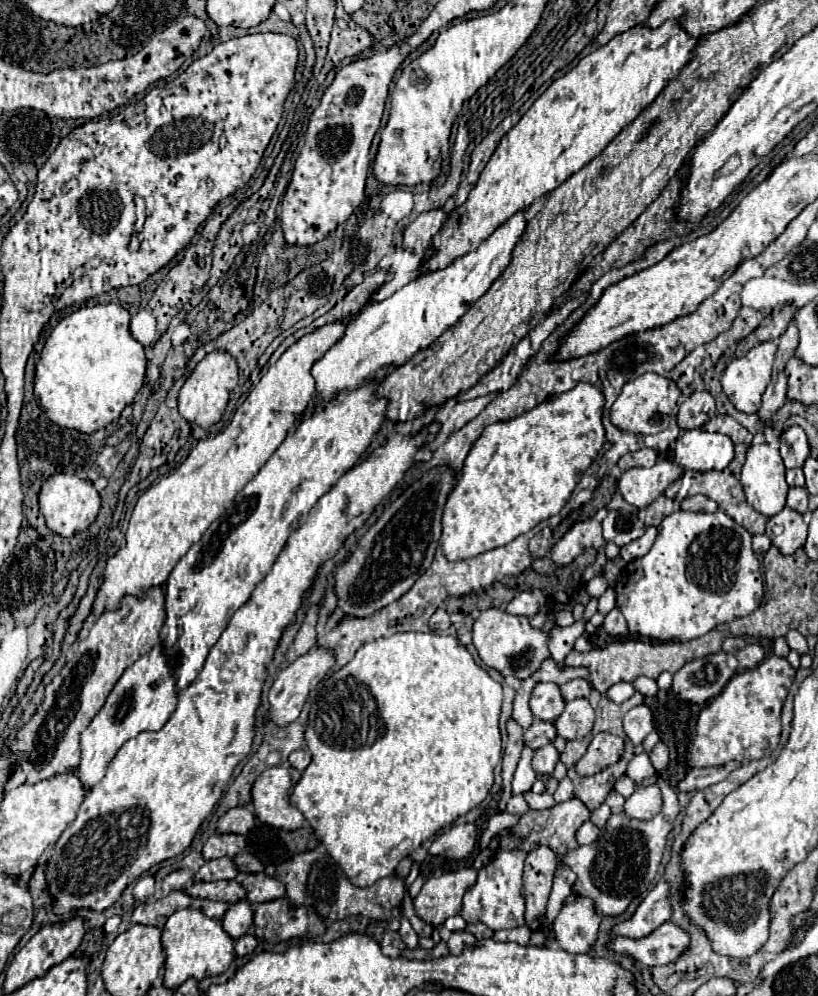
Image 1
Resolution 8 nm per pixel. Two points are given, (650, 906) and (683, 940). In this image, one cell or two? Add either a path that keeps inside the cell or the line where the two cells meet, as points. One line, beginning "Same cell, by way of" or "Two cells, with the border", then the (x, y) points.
Two cells, with the border (616, 936), (641, 939), (641, 937), (646, 937), (651, 931), (657, 929), (659, 925), (663, 925), (663, 923), (671, 920)

